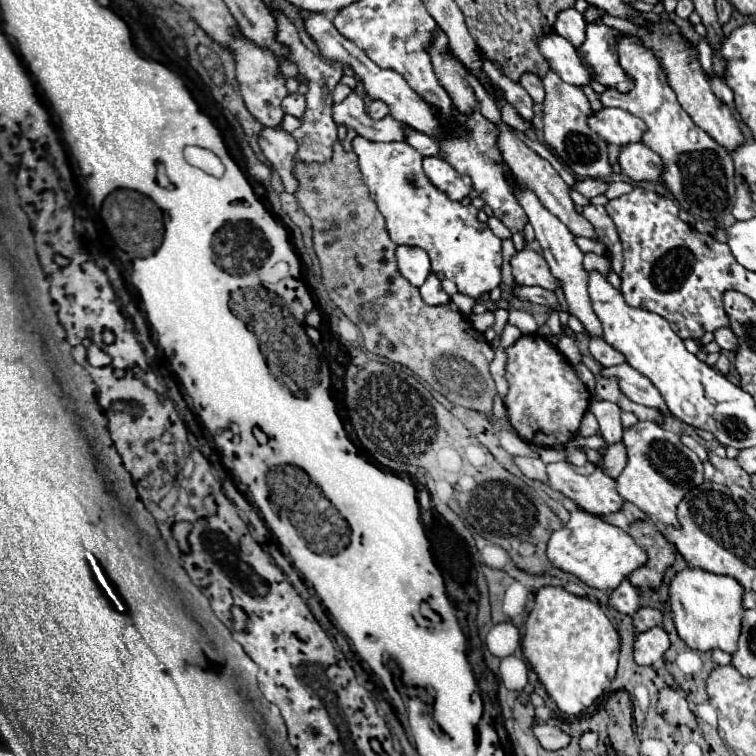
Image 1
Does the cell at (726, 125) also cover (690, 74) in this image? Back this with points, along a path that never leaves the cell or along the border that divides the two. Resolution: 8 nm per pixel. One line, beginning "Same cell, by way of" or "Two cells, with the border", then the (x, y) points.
Same cell, by way of (720, 119), (705, 109)

